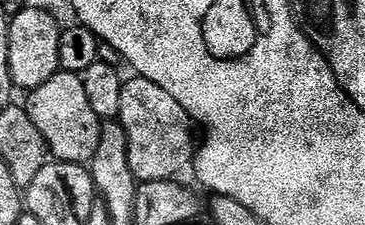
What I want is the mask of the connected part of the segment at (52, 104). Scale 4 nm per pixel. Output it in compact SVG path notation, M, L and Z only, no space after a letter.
M78 73L53 74L49 83L41 83L41 87L30 90L26 94L25 108L29 119L41 131L50 156L57 161L87 165L97 151L97 143L101 139L103 125L97 111L93 111L85 92L85 83Z

